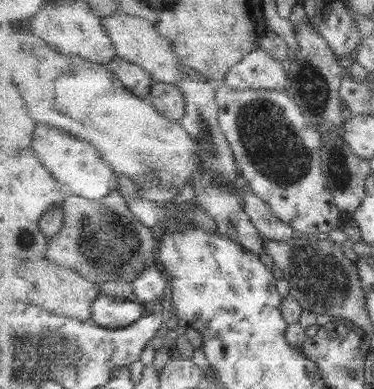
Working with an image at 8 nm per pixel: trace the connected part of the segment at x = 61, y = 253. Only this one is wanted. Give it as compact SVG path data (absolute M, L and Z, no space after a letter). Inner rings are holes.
M113 190L106 198L93 200L82 195L72 194L62 204L65 212L65 221L61 231L54 235L46 249L45 257L63 267L71 268L79 272L87 279L101 284L110 281L134 282L147 267L153 265L157 258L159 244L155 241L155 235L150 227L143 225L133 211L127 205L127 199Z

